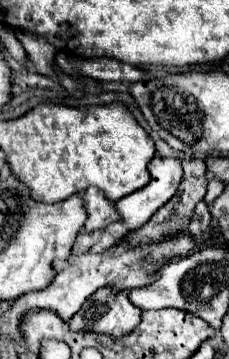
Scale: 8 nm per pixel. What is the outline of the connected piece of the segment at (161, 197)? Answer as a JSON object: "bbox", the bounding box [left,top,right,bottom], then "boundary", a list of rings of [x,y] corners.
{"bbox":[114,158,182,230],"boundary":[[[152,158],[148,170],[152,176],[150,184],[114,204],[120,222],[128,230],[144,226],[152,218],[152,214],[176,194],[182,180],[182,166],[176,158]]]}

